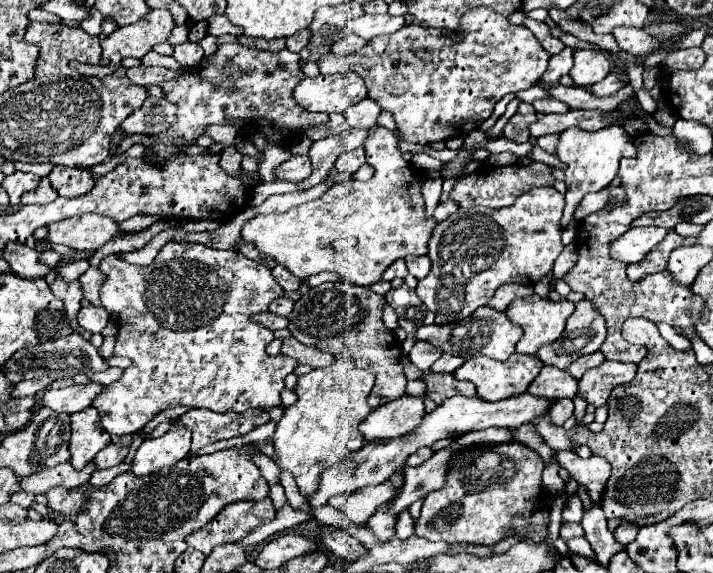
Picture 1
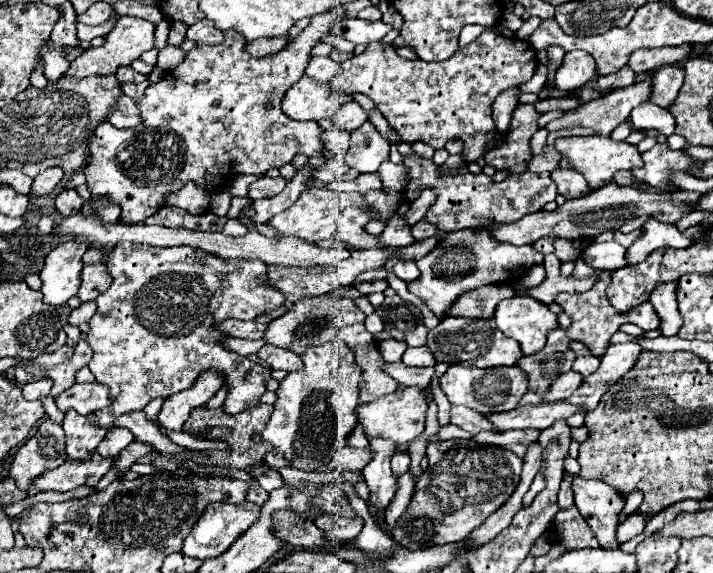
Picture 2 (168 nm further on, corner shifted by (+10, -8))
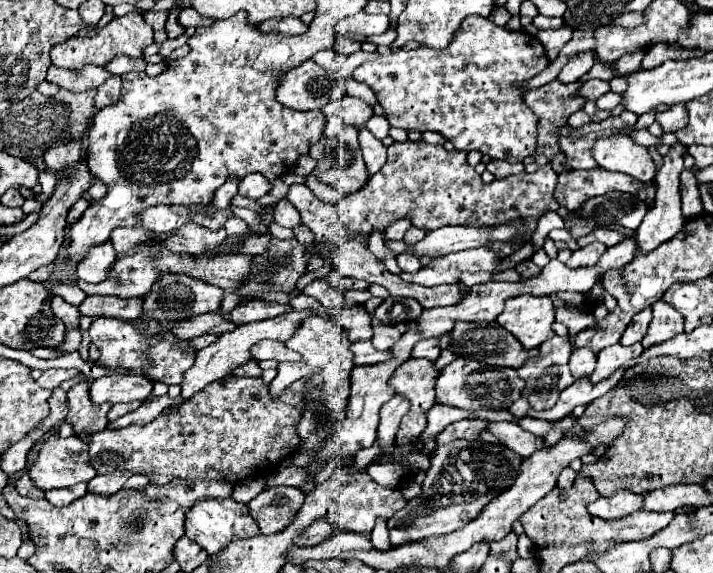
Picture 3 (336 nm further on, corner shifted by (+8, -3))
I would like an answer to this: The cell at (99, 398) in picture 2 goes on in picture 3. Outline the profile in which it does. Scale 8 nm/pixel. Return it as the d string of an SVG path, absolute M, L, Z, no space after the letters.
M114 375L100 377L92 383L90 395L94 403L130 403L148 401L154 383L140 375Z

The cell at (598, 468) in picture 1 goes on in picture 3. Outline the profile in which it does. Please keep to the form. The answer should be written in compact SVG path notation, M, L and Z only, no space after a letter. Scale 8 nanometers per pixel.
M618 491L612 497L600 497L598 501L590 503L590 513L600 519L622 519L640 511L644 503L642 495L634 495L630 491Z

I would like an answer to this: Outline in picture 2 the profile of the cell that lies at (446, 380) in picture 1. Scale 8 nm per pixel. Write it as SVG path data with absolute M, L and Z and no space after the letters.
M452 406L450 422L466 432L472 432L472 434L476 434L480 430L494 430L492 424L488 424L488 420L482 414L476 414L474 410L470 410L466 406Z

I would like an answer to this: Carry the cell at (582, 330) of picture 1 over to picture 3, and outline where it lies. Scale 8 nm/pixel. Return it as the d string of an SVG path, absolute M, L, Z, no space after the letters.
M554 335L552 339L548 339L546 343L542 343L538 349L540 349L538 359L530 359L530 363L524 363L518 369L518 375L526 381L522 397L528 399L530 407L534 411L544 411L544 409L552 409L554 403L560 397L560 391L566 389L574 381L574 377L572 377L572 373L568 369L568 359L572 355L572 345L570 345L568 337Z

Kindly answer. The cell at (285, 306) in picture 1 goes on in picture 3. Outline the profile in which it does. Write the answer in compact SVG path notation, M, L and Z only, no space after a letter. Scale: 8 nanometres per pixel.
M246 301L236 309L232 309L232 321L234 325L246 325L246 323L284 315L288 311L292 311L290 305L280 305L274 301Z

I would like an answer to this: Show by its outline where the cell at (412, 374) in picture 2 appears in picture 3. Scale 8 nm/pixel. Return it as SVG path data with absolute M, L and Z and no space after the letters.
M370 341L366 343L352 343L350 351L354 353L354 363L356 365L374 365L390 359L390 351L378 351L372 347Z

